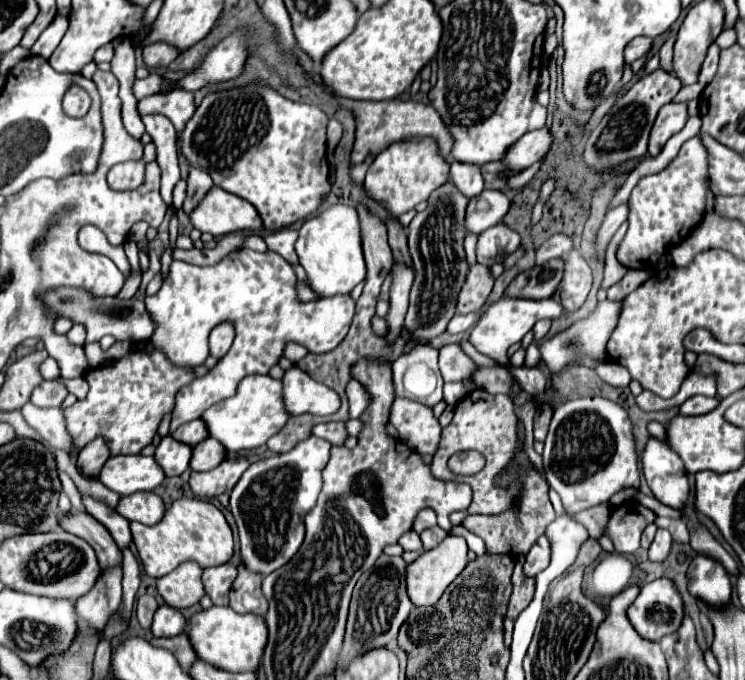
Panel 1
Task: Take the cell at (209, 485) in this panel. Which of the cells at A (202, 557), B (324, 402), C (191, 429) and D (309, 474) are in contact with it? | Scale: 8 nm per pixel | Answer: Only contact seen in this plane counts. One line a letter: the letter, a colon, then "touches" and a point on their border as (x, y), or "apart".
A: touches (200, 497)
B: apart
C: apart
D: touches (239, 478)

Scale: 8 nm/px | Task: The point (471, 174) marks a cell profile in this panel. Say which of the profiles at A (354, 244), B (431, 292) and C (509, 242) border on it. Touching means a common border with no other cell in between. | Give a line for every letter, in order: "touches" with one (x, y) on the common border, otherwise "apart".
A: apart
B: touches (459, 190)
C: apart

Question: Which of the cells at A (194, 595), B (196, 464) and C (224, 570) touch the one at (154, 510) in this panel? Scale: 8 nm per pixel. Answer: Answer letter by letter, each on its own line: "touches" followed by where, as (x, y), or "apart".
A: apart
B: apart
C: apart

